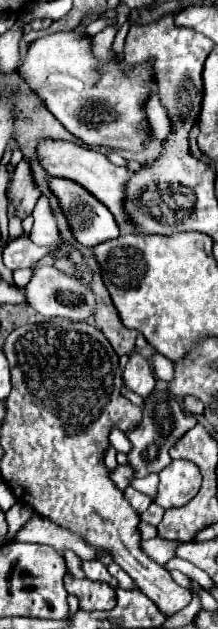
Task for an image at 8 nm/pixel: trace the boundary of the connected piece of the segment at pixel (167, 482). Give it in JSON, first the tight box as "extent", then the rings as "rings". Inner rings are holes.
{"extent":[153,460,201,510],"rings":[[[171,460],[171,464],[165,466],[159,472],[158,493],[153,502],[160,505],[164,510],[183,506],[199,492],[199,488],[201,488],[201,472],[199,472],[199,468],[189,460]]]}

